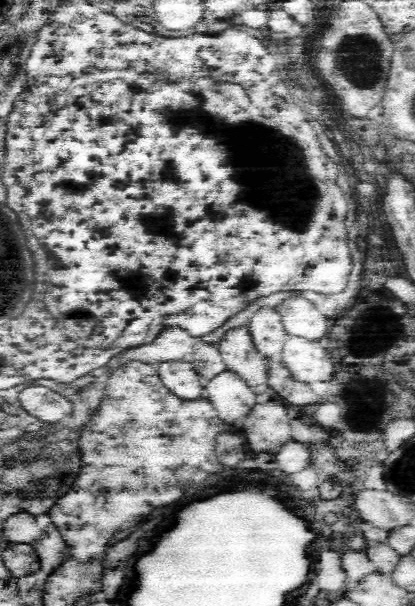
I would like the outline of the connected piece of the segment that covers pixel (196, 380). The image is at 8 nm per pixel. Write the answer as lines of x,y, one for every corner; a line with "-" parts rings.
164,361
158,365
158,373
164,381
164,387
174,391
182,399
196,399
204,395
200,373
188,361

